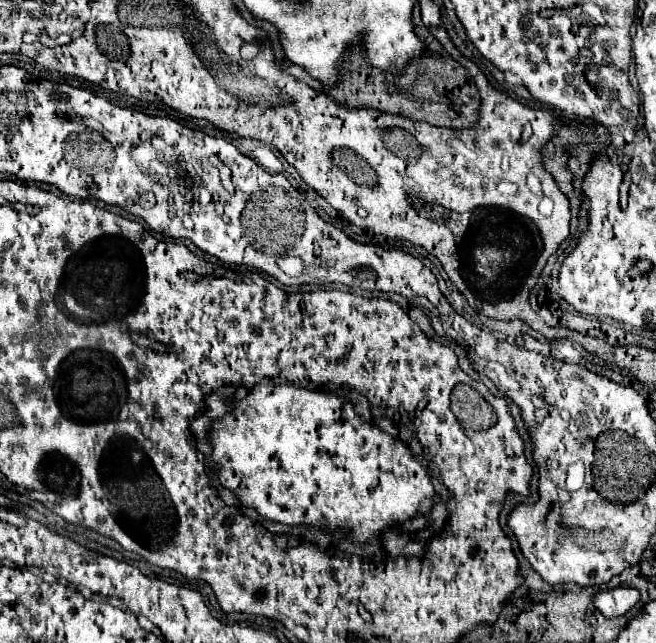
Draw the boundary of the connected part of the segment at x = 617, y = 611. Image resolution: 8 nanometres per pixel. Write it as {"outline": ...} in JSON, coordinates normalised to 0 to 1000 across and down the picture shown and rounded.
{"outline":[[[939,913],[912,919],[902,928],[905,947],[912,947],[921,960],[945,960],[957,953],[976,932],[976,922],[963,913]]]}

